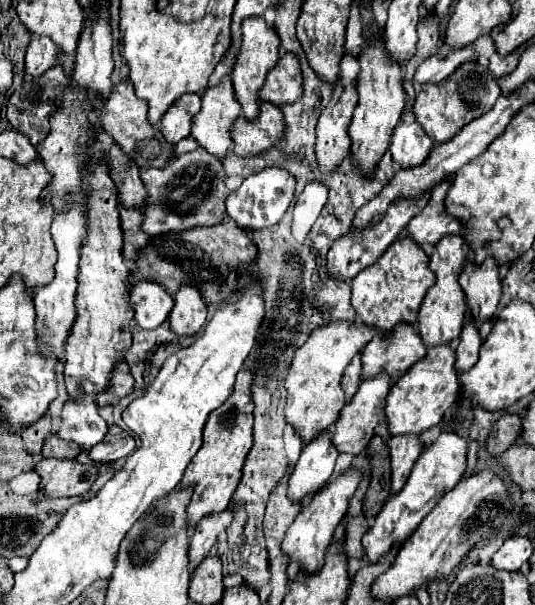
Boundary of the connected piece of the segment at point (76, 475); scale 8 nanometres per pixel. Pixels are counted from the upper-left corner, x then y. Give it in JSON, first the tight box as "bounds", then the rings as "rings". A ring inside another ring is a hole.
{"bounds":[33,458,97,498],"rings":[[[41,458],[35,462],[33,470],[39,474],[39,490],[47,498],[81,496],[97,478],[97,468],[93,464],[81,464],[77,460]]]}

